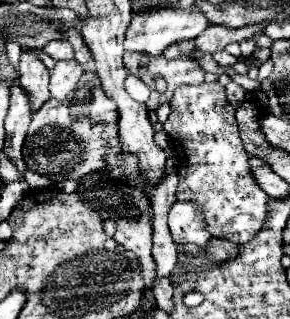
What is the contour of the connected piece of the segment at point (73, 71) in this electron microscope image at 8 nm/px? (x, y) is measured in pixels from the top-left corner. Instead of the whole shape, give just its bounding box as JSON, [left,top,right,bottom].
[49,62,83,100]

